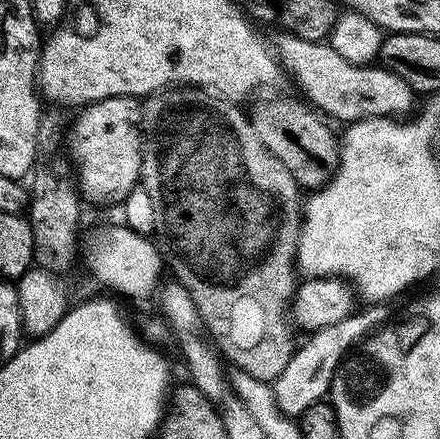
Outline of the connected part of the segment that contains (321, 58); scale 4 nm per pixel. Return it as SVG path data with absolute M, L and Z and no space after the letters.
M285 32L279 33L279 35L278 46L276 42L276 53L281 65L289 73L290 70L294 73L295 80L307 94L305 97L327 119L333 120L335 123L349 124L365 118L406 116L415 109L416 91L407 82L400 80L400 76L396 76L396 72L387 70L385 66L352 64L348 60L344 60L344 56L340 56L340 52L336 52L336 48L332 48L329 41L326 40L313 42Z

